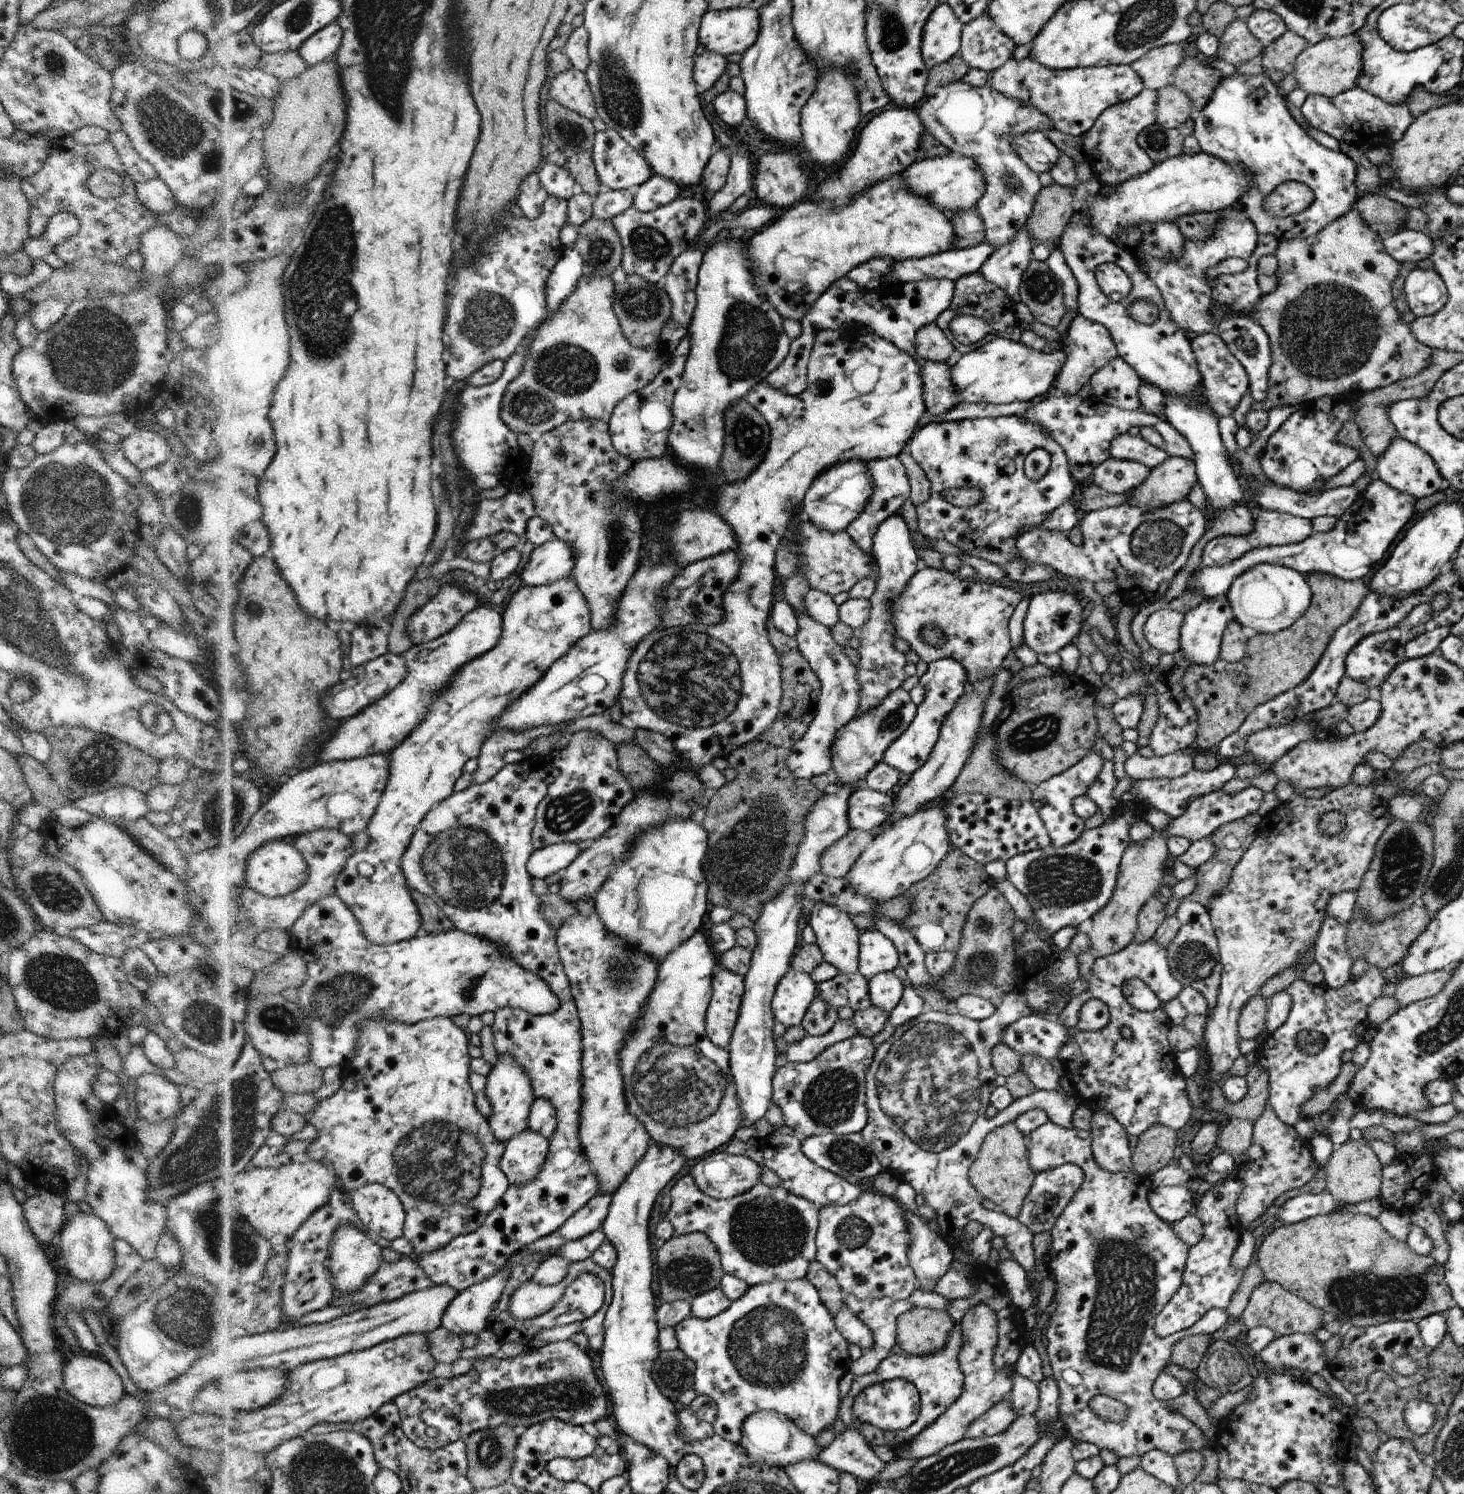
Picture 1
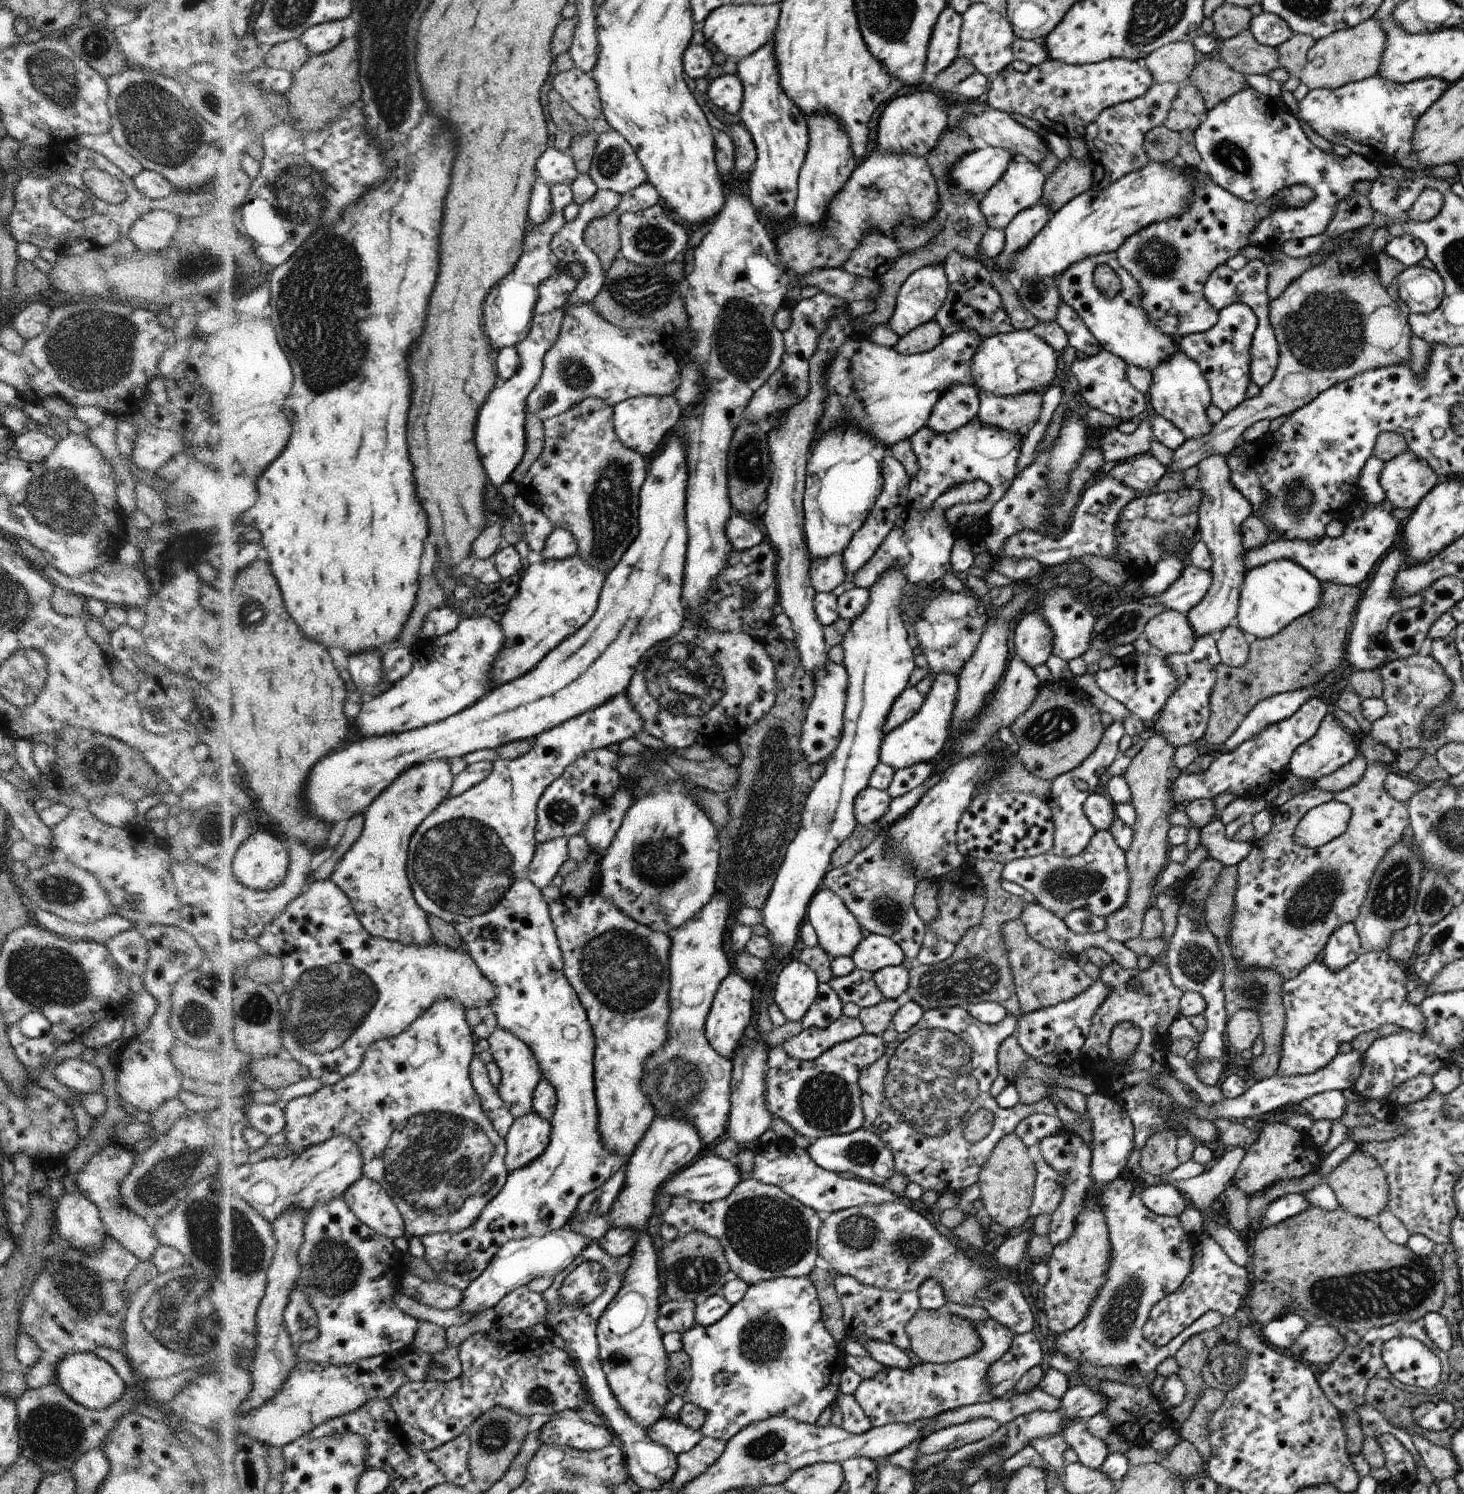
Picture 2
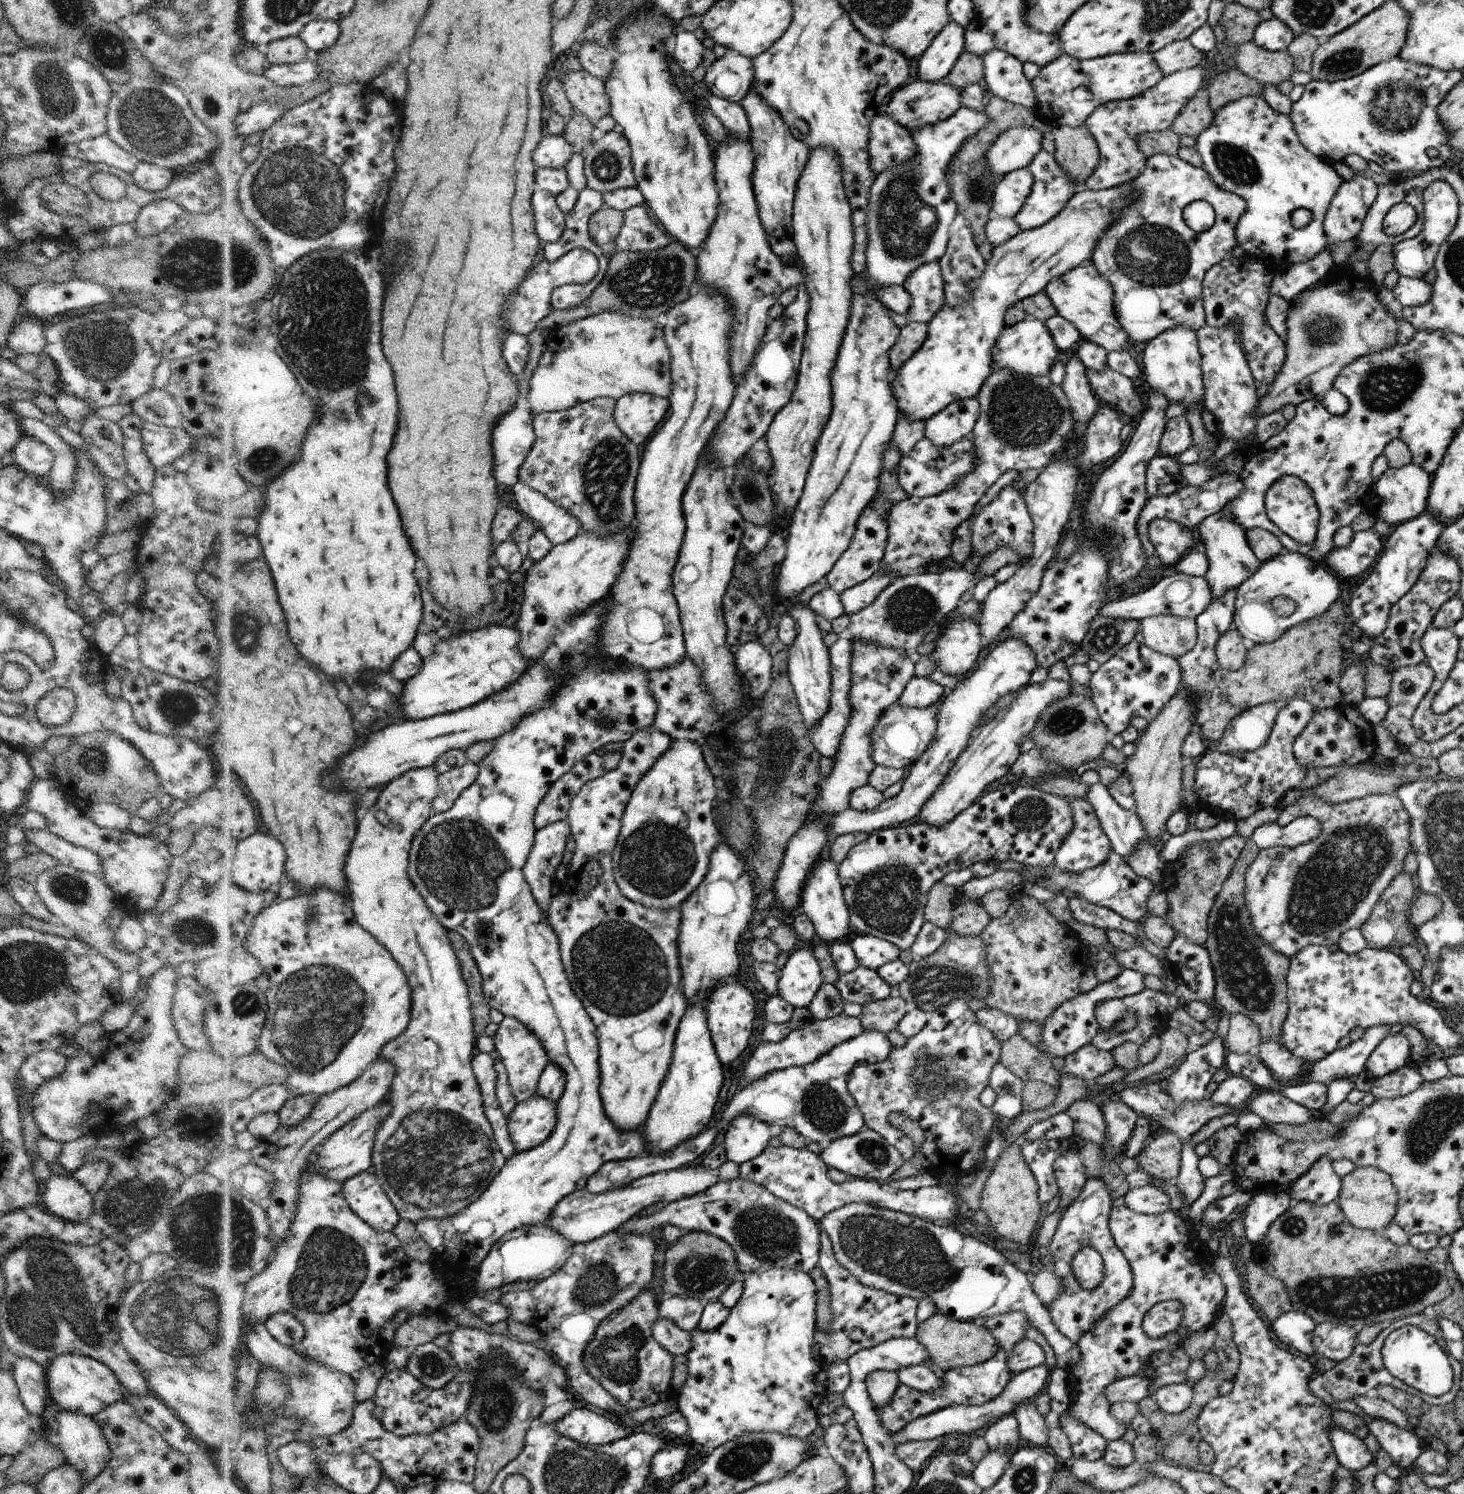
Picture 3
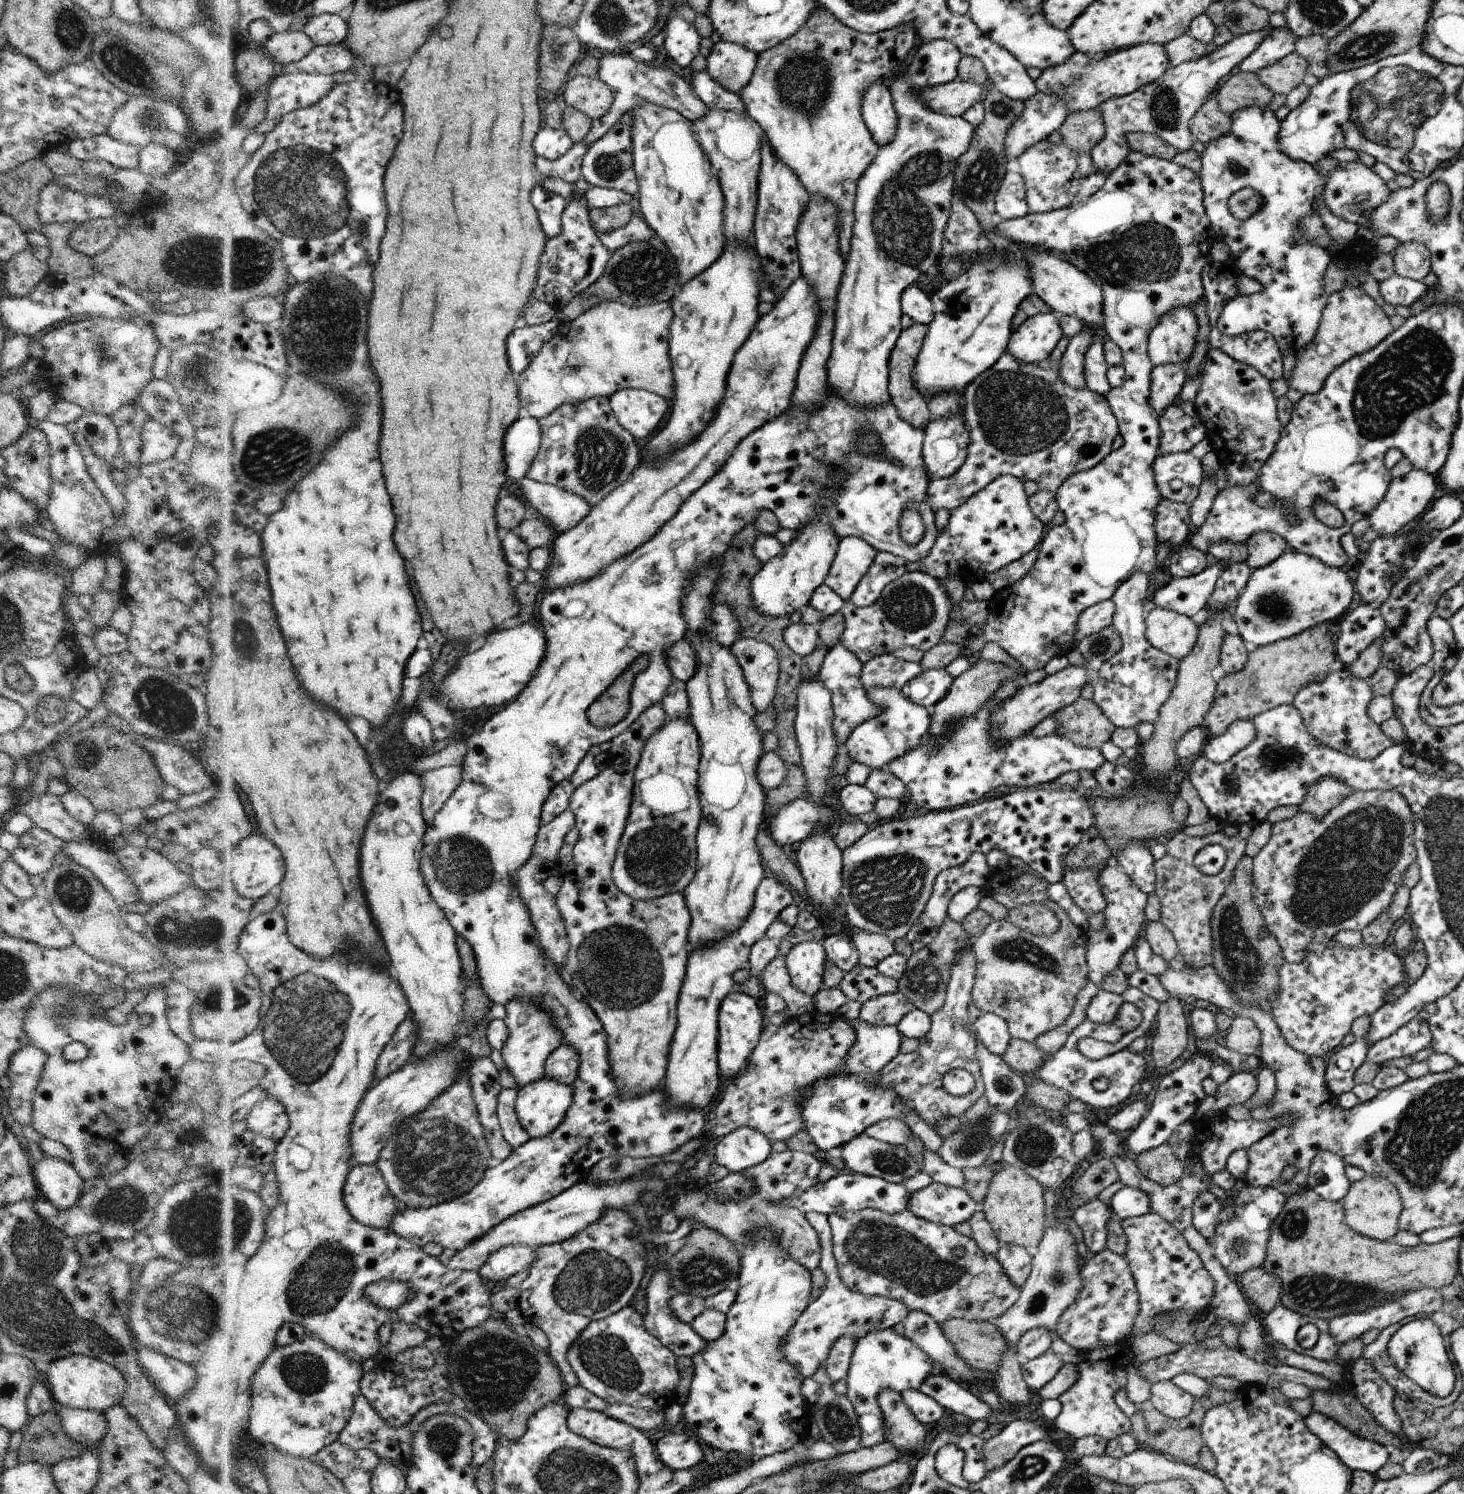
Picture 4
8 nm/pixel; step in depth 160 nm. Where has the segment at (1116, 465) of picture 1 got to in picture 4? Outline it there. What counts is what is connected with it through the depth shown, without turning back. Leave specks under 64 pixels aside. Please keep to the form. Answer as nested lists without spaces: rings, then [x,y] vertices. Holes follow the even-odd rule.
[[[1190,451],[1160,454],[1154,462],[1153,473],[1163,498],[1177,503],[1194,502],[1204,478],[1200,458]]]

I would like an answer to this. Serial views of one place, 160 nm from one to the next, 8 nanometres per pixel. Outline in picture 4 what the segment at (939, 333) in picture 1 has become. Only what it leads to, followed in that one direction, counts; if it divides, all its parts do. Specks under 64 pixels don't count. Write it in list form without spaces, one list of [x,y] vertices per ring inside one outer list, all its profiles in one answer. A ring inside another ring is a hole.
[[[914,323],[901,333],[900,339],[896,342],[896,348],[892,350],[892,356],[889,358],[889,395],[891,403],[906,422],[920,430],[924,430],[924,426],[930,421],[931,414],[925,396],[917,389],[916,380],[914,380],[914,368],[916,368],[917,358],[924,346],[928,332],[928,325]]]

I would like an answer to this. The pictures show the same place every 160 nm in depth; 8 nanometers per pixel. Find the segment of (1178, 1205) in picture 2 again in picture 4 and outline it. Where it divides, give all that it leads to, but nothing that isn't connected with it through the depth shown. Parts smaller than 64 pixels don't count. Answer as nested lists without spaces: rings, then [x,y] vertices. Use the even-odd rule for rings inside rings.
[[[1125,1186],[1111,1197],[1111,1206],[1113,1212],[1124,1220],[1128,1217],[1139,1217],[1150,1213],[1152,1199],[1146,1191]]]

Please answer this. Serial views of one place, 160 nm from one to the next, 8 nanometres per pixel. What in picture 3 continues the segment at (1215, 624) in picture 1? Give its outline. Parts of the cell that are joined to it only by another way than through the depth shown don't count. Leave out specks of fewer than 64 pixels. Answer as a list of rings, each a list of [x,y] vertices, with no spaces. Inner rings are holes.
[[[1184,325],[1172,326],[1166,332],[1159,334],[1139,351],[1139,361],[1142,365],[1142,384],[1144,389],[1158,391],[1169,400],[1169,404],[1184,404],[1187,412],[1192,404],[1201,403],[1205,397],[1204,375],[1201,369],[1201,351],[1197,331]],[[1226,507],[1206,517],[1194,531],[1209,562],[1204,577],[1211,588],[1214,601],[1225,597],[1225,594],[1230,591],[1237,590],[1261,566],[1262,562],[1258,560],[1253,547],[1249,545],[1248,535],[1245,531],[1245,527],[1233,517],[1232,513],[1227,511]]]

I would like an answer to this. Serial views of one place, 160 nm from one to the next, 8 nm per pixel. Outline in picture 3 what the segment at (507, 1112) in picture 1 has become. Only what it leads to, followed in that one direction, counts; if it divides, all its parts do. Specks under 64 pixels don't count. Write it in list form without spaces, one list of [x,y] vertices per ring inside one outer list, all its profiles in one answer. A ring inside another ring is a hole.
[[[504,1017],[494,1036],[494,1044],[500,1061],[504,1064],[507,1079],[518,1103],[530,1100],[537,1094],[541,1074],[549,1062],[549,1055],[541,1040],[514,1017]]]

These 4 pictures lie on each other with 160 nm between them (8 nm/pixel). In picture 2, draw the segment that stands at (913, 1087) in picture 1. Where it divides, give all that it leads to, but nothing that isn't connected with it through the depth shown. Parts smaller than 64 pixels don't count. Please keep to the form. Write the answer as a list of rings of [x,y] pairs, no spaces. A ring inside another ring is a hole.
[[[965,1007],[928,1009],[912,1028],[885,1045],[885,1053],[862,1072],[862,1106],[866,1117],[863,1128],[880,1135],[894,1154],[896,1172],[906,1175],[910,1183],[920,1185],[924,1192],[934,1190],[940,1196],[945,1192],[964,1192],[968,1186],[978,1182],[980,1172],[998,1141],[1006,1134],[1014,1133],[1026,1117],[1034,1113],[1057,1116],[1057,1106],[1050,1096],[1032,1104],[1019,1102],[1016,1107],[1006,1109],[990,1095],[990,1086],[1000,1073],[999,1048],[1014,1030],[1017,1030],[1017,1018],[1012,1013],[1007,1013],[1003,1021],[988,1026],[977,1021]],[[932,1100],[936,1100],[936,1106],[930,1106]],[[980,1108],[992,1112],[993,1126],[984,1139],[972,1144],[964,1139],[962,1132],[967,1116],[972,1116]]]

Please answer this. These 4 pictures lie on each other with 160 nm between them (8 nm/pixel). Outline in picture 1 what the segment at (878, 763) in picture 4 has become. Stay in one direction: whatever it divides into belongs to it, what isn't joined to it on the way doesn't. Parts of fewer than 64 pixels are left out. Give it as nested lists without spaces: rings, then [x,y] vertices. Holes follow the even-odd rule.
[[[940,659],[928,665],[925,674],[919,678],[919,685],[925,688],[925,693],[922,702],[917,706],[913,722],[884,754],[884,761],[906,777],[916,773],[932,756],[933,749],[940,740],[941,726],[968,685],[968,671],[956,659]]]

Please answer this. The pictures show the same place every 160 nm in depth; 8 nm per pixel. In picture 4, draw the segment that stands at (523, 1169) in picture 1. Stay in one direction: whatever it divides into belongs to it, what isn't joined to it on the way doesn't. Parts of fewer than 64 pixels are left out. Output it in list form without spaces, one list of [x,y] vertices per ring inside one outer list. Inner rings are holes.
[[[540,1079],[517,1092],[516,1109],[521,1125],[530,1139],[540,1139],[553,1132],[573,1104],[574,1090],[557,1079]]]

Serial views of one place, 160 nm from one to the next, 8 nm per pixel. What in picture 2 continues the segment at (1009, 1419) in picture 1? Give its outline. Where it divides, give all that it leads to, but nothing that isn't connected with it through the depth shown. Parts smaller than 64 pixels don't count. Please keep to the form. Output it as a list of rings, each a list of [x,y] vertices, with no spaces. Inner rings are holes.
[[[980,1417],[930,1433],[921,1440],[917,1458],[921,1454],[951,1451],[965,1444],[991,1437],[999,1426],[999,1422],[993,1418]]]

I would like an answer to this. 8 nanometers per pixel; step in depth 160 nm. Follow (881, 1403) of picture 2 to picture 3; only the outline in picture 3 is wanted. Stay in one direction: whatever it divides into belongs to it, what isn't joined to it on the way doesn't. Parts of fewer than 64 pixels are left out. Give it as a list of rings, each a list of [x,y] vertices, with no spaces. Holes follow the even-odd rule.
[[[999,1343],[999,1349],[997,1353],[994,1353],[992,1358],[976,1365],[963,1366],[960,1369],[950,1370],[942,1378],[942,1383],[939,1384],[936,1390],[919,1391],[905,1384],[900,1384],[889,1405],[875,1408],[876,1414],[880,1419],[881,1425],[889,1433],[898,1433],[910,1421],[914,1421],[918,1417],[925,1417],[930,1413],[936,1413],[937,1410],[945,1409],[949,1406],[960,1404],[984,1406],[987,1402],[1000,1398],[1002,1392],[1005,1390],[1005,1386],[1009,1384],[1012,1374],[1007,1364],[1008,1355]]]

